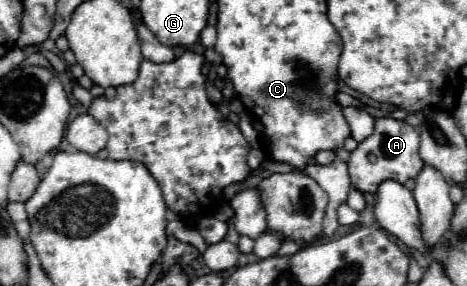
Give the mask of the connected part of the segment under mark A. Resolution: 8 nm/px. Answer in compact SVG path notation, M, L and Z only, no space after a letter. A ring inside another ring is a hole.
M391 117L375 119L373 135L367 137L363 143L359 143L359 147L351 153L347 165L351 183L361 193L377 193L377 187L385 179L405 183L407 179L413 179L425 165L419 157L419 133L413 125L405 121L397 121Z

